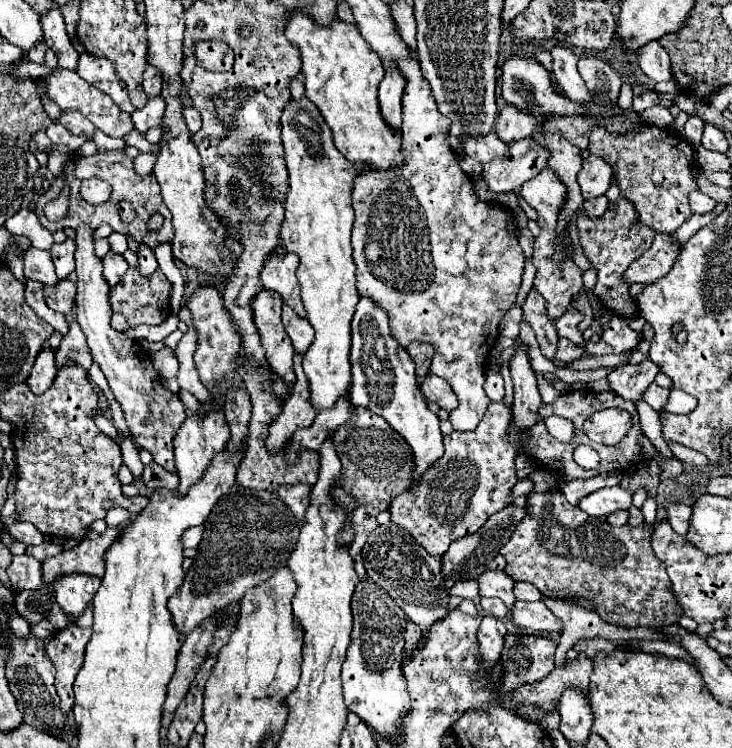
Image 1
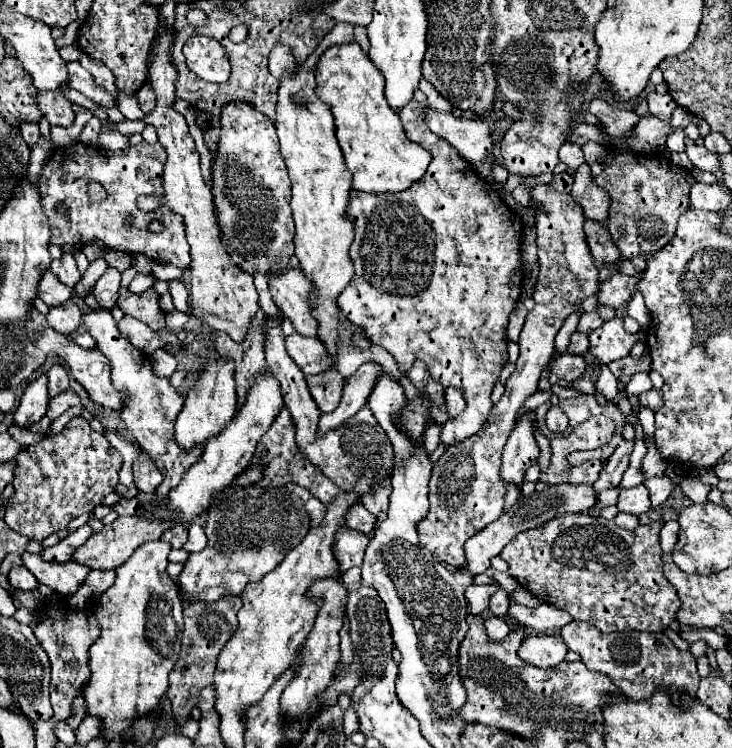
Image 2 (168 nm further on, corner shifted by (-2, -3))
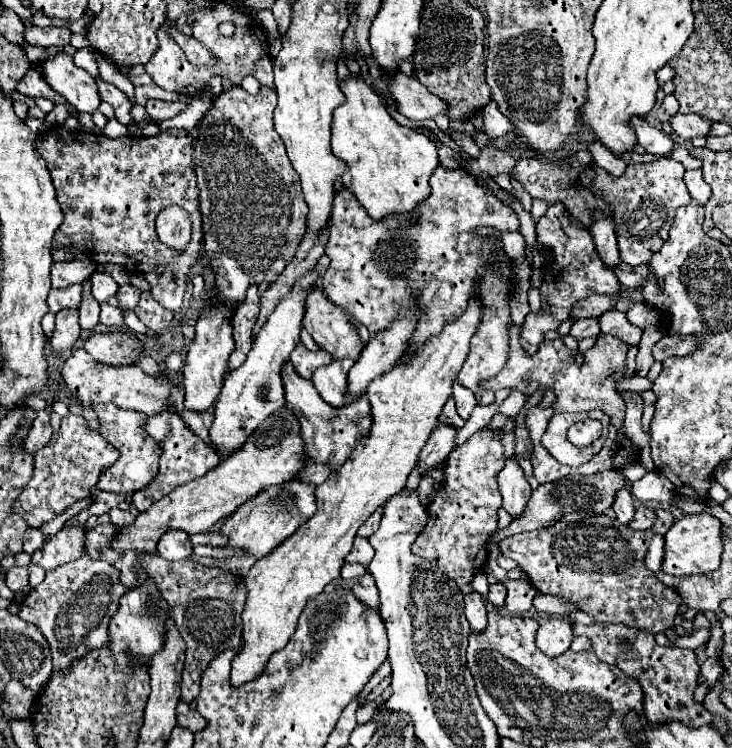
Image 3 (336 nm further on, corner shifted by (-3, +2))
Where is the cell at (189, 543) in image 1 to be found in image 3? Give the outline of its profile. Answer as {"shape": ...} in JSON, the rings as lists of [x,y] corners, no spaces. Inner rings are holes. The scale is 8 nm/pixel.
{"shape":[[[210,530],[210,532],[204,532],[204,534],[194,534],[190,536],[192,544],[210,544],[210,546],[218,546],[218,548],[224,548],[228,544],[228,538],[222,536],[218,530]]]}

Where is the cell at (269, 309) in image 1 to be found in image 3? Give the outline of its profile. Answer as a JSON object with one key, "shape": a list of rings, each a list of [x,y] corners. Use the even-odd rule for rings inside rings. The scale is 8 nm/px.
{"shape":[[[286,364],[286,368],[282,368],[282,380],[286,388],[286,408],[292,408],[292,412],[300,420],[300,426],[302,426],[300,434],[306,444],[306,452],[310,460],[322,462],[332,470],[340,468],[344,464],[344,456],[350,456],[350,452],[354,450],[356,440],[360,436],[366,436],[366,432],[370,432],[372,420],[370,420],[370,404],[366,396],[362,394],[356,402],[342,408],[334,408],[322,400],[322,396],[316,392],[310,380],[302,380],[294,372],[292,364]]]}

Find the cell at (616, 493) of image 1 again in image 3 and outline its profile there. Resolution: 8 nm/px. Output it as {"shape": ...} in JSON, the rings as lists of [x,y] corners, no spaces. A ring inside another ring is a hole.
{"shape":[[[652,470],[642,480],[632,484],[632,494],[640,502],[670,502],[674,498],[674,486],[670,484],[670,480],[666,480],[666,476],[662,476],[662,472]]]}

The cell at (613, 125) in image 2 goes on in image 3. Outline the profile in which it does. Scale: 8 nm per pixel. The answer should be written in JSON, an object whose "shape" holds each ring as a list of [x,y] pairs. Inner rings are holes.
{"shape":[[[634,120],[634,130],[638,136],[638,144],[642,144],[648,154],[668,156],[674,150],[674,142],[662,130],[650,126],[646,120]]]}

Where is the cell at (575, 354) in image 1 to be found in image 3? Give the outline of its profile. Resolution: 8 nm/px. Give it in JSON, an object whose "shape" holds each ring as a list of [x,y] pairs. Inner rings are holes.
{"shape":[[[598,318],[576,320],[576,322],[572,324],[572,328],[570,328],[570,334],[572,334],[576,340],[598,336],[598,334],[600,334],[600,324],[598,324]]]}

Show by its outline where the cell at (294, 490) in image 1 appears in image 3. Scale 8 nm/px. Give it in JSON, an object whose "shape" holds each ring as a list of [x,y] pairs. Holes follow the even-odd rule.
{"shape":[[[356,538],[350,554],[344,560],[346,562],[358,562],[362,566],[368,566],[370,560],[372,560],[372,556],[374,556],[374,548],[370,546],[370,542],[366,538]]]}

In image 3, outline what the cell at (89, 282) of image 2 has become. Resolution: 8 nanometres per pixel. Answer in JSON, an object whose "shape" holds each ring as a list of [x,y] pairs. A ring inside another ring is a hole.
{"shape":[[[86,280],[82,286],[84,286],[84,300],[80,308],[80,326],[82,330],[92,330],[98,324],[100,304],[94,300],[94,296],[90,296],[90,280]]]}

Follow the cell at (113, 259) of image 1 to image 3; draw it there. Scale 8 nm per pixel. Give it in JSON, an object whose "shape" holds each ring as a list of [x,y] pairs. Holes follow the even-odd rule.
{"shape":[[[94,272],[90,276],[90,282],[92,282],[92,296],[98,302],[106,302],[106,298],[114,296],[118,290],[118,284],[112,280],[112,276],[108,276],[104,272]]]}

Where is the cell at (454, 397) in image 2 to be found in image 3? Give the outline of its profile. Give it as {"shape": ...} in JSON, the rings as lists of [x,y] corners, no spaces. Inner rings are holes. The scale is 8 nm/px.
{"shape":[[[454,382],[454,400],[456,400],[456,410],[458,410],[458,414],[460,414],[464,420],[468,420],[470,414],[472,414],[472,410],[474,410],[474,406],[478,404],[476,394],[470,392],[468,388],[464,388],[464,386],[460,386],[460,384]]]}

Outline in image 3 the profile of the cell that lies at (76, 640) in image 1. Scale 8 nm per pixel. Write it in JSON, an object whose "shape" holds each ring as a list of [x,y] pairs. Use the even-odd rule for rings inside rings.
{"shape":[[[84,550],[80,558],[46,572],[46,578],[38,586],[34,586],[30,590],[30,594],[26,596],[18,616],[26,622],[36,624],[36,628],[44,634],[44,638],[48,640],[48,644],[52,648],[54,670],[64,672],[66,668],[70,668],[70,664],[78,656],[84,656],[86,652],[90,652],[90,648],[100,648],[102,644],[108,644],[108,624],[110,624],[112,616],[118,612],[120,598],[126,594],[126,590],[128,588],[120,582],[120,572],[110,562],[92,560],[88,556],[88,552]]]}

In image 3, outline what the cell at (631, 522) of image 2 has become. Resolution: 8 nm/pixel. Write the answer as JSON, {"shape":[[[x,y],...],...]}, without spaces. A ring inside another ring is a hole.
{"shape":[[[638,506],[634,520],[628,524],[632,530],[650,530],[656,522],[656,510],[650,506]]]}

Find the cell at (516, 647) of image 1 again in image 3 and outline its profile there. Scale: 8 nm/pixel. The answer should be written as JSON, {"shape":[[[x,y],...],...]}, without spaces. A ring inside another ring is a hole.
{"shape":[[[552,618],[538,630],[536,644],[548,656],[560,656],[570,648],[572,624],[568,618]]]}

